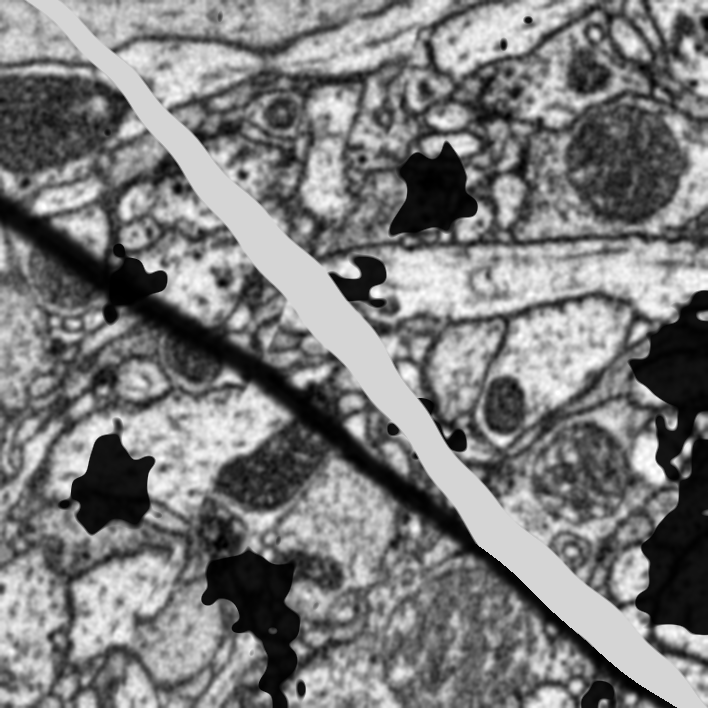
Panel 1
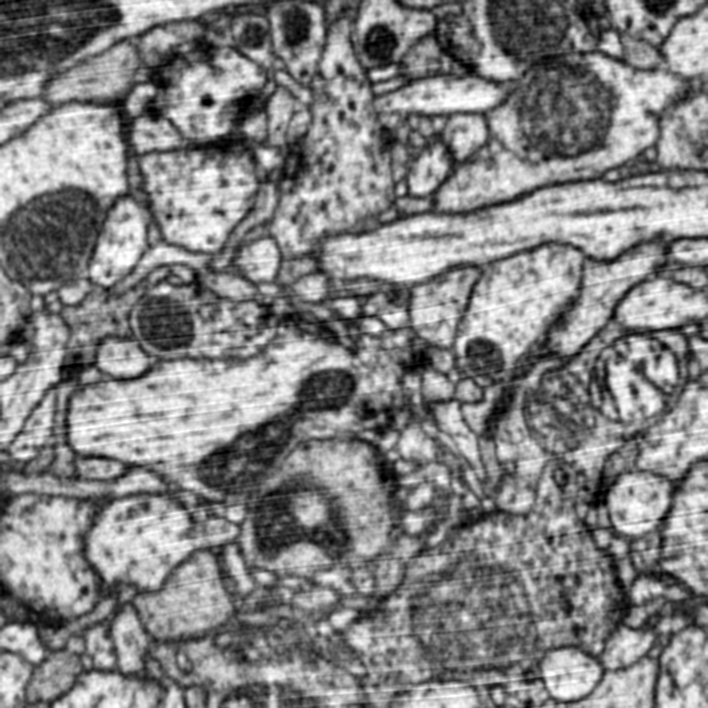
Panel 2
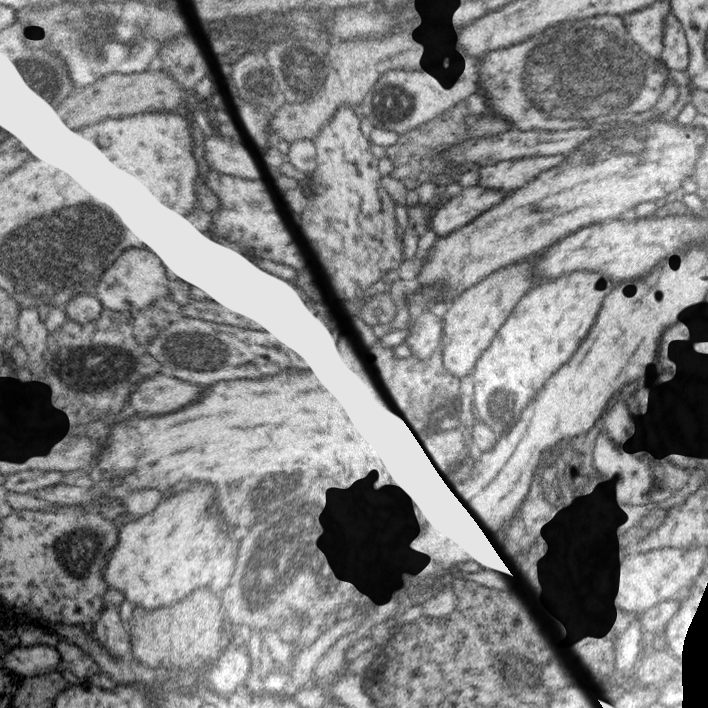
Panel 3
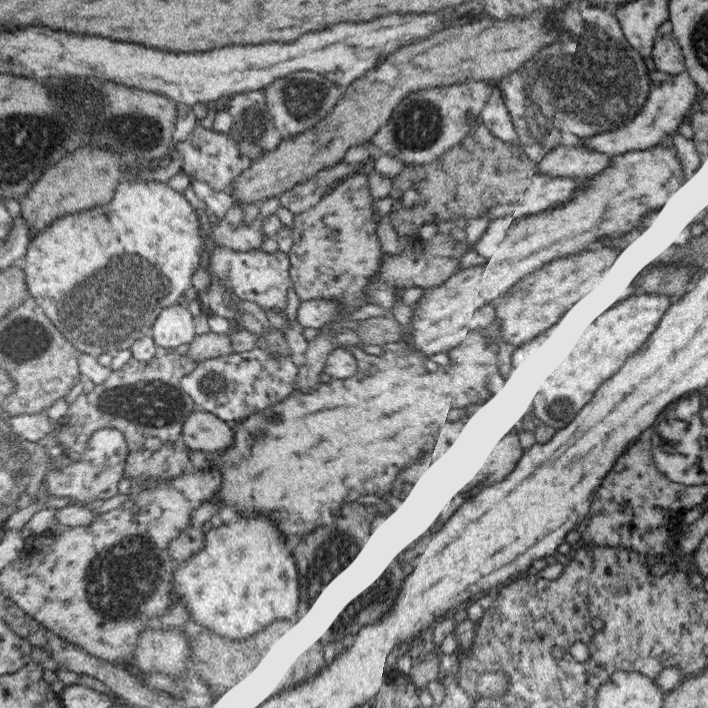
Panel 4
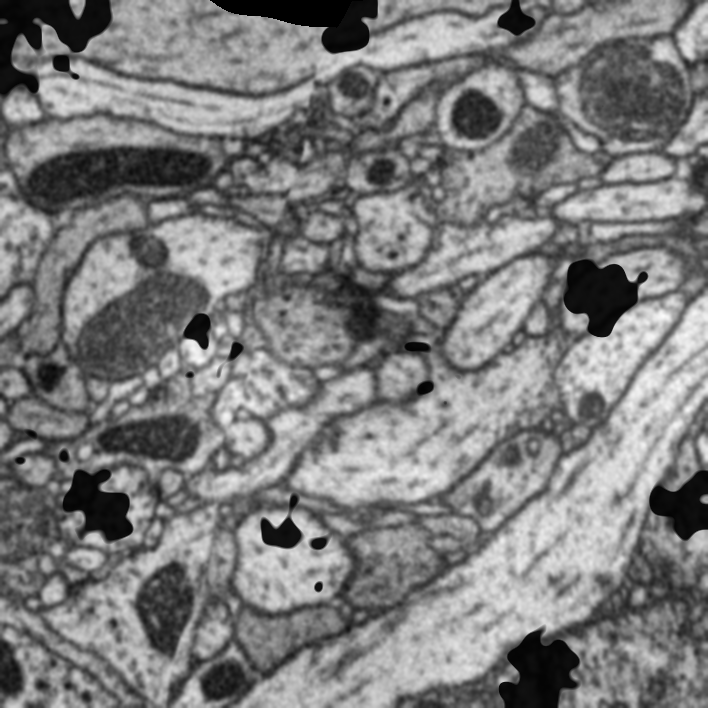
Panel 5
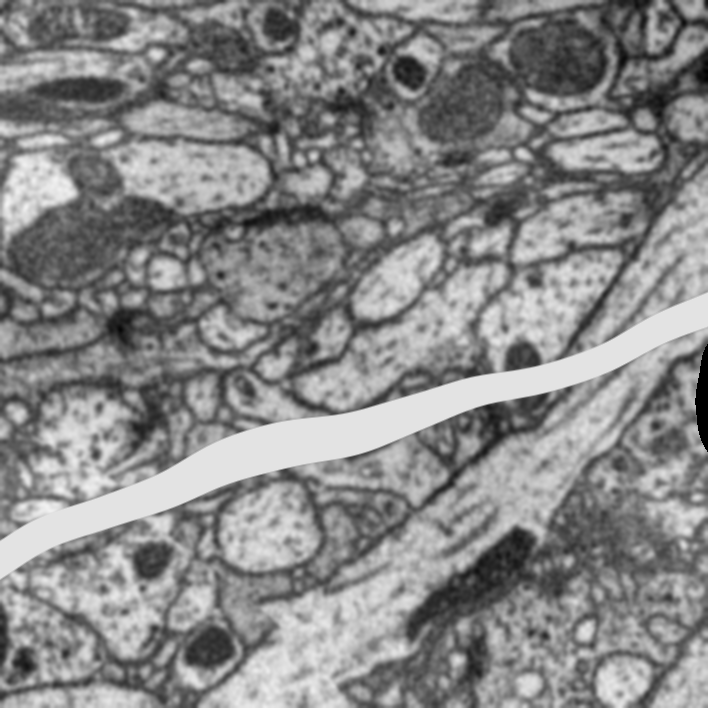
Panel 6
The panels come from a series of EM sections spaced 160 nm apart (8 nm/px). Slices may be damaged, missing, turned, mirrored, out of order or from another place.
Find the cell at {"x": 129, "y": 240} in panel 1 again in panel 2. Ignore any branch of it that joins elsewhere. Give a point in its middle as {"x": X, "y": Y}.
{"x": 153, "y": 133}

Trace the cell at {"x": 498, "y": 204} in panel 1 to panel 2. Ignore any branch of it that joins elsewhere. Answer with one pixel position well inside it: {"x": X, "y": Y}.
{"x": 464, "y": 135}

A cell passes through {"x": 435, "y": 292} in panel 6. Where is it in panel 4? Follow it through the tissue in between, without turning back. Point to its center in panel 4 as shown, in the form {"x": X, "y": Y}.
{"x": 296, "y": 461}

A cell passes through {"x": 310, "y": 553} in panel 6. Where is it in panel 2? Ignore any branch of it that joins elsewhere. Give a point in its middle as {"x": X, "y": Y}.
{"x": 137, "y": 541}

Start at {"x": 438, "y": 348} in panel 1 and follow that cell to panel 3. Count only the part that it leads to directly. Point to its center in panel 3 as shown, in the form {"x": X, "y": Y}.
{"x": 468, "y": 325}

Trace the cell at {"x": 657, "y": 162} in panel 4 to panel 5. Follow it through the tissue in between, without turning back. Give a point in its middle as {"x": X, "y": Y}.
{"x": 496, "y": 309}

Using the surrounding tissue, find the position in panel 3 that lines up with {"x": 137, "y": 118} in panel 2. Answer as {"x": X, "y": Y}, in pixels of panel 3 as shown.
{"x": 189, "y": 136}

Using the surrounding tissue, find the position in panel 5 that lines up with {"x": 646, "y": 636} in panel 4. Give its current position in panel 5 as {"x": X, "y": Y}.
{"x": 707, "y": 681}

